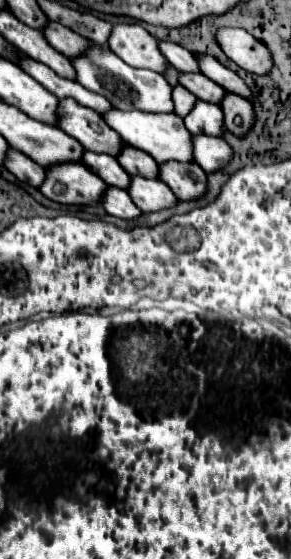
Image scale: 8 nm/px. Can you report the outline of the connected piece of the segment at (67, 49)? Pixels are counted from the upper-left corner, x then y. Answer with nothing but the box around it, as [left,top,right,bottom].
[43,22,89,56]

